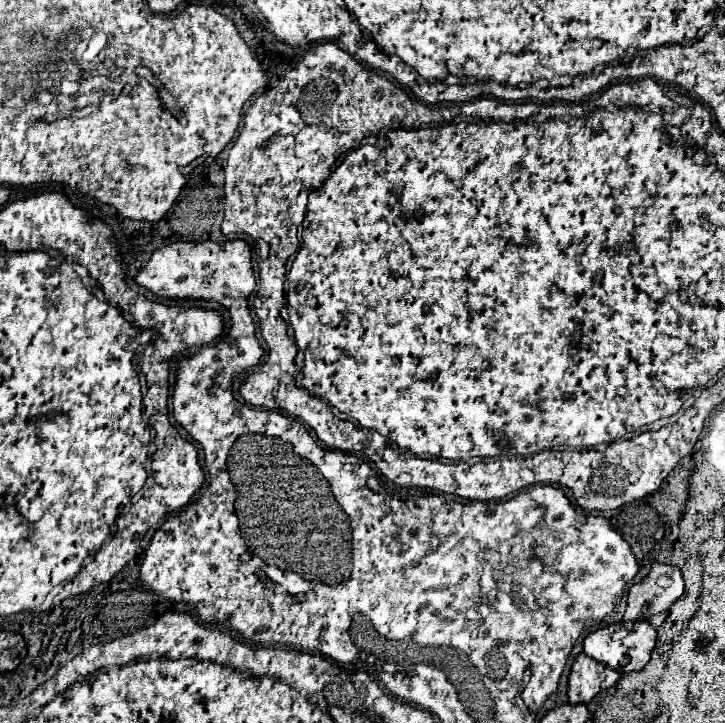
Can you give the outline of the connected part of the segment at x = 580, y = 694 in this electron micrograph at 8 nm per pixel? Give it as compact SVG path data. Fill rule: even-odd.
M580 653L572 665L570 685L568 685L568 701L570 705L590 703L602 689L610 689L620 679L618 671L590 659Z

